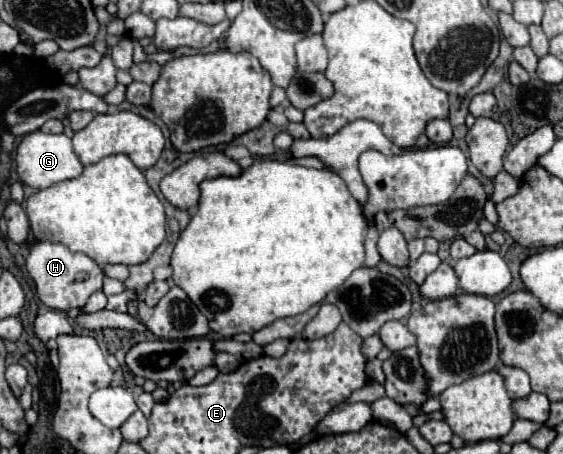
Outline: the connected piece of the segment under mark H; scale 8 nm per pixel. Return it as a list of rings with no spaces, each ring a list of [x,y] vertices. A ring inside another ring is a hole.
[[[36,242],[26,258],[26,270],[36,284],[38,298],[54,310],[68,312],[70,308],[82,308],[88,298],[102,290],[104,270],[86,254],[74,254],[64,244],[56,242]]]

